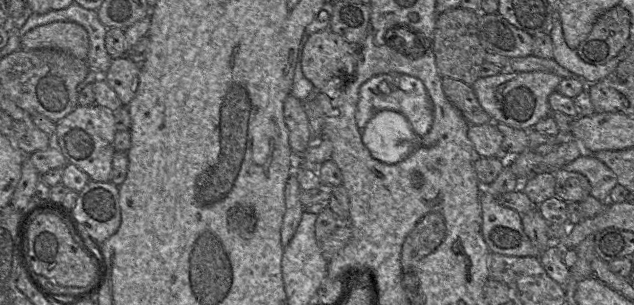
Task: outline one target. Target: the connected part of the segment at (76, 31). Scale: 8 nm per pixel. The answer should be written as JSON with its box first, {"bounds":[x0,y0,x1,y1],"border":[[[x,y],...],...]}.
{"bounds":[21,21,89,60],"border":[[[56,21],[38,26],[21,37],[23,50],[58,49],[86,60],[89,37],[85,28],[76,22]]]}

